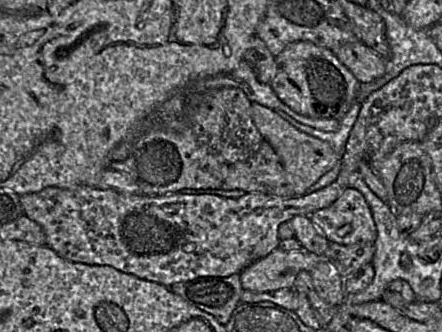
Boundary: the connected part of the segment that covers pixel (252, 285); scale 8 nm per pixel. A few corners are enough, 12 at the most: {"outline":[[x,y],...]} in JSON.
{"outline":[[275,249],[239,273],[254,292],[292,289],[321,259]]}

